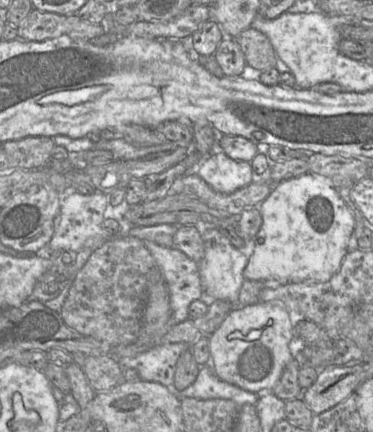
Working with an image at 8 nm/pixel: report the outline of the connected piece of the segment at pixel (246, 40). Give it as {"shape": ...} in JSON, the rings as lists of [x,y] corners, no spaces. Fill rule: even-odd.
{"shape":[[[249,27],[235,37],[235,40],[245,56],[248,70],[263,71],[277,65],[276,52],[268,37],[260,31]]]}

